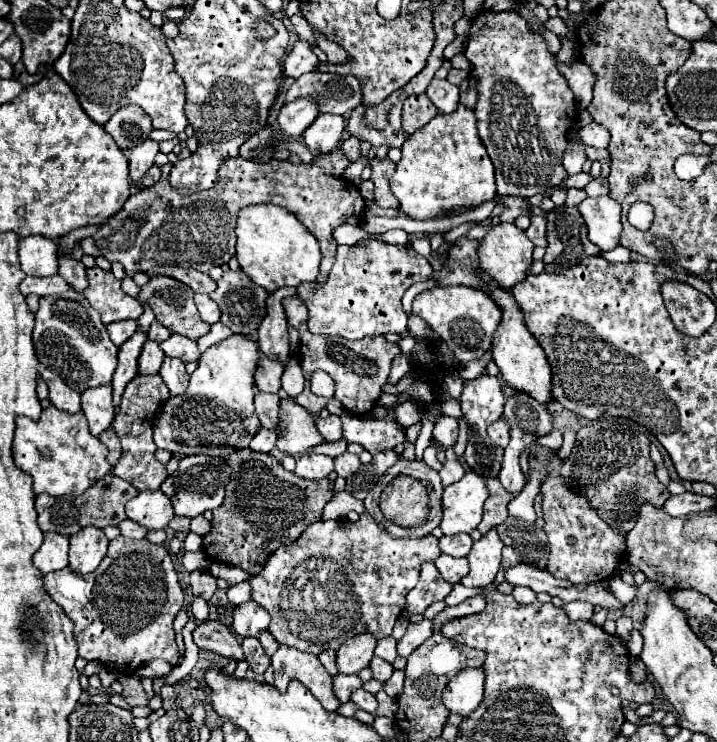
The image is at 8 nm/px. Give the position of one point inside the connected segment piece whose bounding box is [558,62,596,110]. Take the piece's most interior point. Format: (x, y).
(580, 76)

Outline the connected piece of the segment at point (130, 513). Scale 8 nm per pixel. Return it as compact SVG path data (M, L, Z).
M146 490L126 504L126 516L148 530L160 530L174 518L174 510L164 492Z

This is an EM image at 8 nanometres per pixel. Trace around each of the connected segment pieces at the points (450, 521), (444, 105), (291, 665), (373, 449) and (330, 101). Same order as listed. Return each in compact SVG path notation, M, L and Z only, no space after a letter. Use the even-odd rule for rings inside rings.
M468 472L460 482L450 484L444 488L442 496L442 510L444 518L440 528L444 534L460 534L472 532L482 520L482 506L488 498L488 490L484 480Z
M432 80L426 88L426 96L438 108L438 112L450 114L458 106L458 86L452 86L448 80Z
M280 644L276 654L272 656L272 668L274 668L274 686L280 692L284 692L288 682L296 678L314 694L314 698L328 712L336 712L336 708L340 706L338 698L332 692L332 676L320 664L318 656Z
M348 411L340 415L343 437L348 442L362 444L370 454L394 448L404 442L404 430L398 428L394 414L388 412L386 420L362 420Z
M308 72L294 80L286 92L284 104L310 96L316 100L320 112L348 114L362 102L360 82L354 76L336 76L330 72Z

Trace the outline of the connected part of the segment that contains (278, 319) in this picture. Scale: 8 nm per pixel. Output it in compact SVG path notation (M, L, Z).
M280 288L266 300L266 316L258 328L258 346L266 356L276 356L284 364L288 360L288 320L282 308L282 300L290 296L292 288Z

